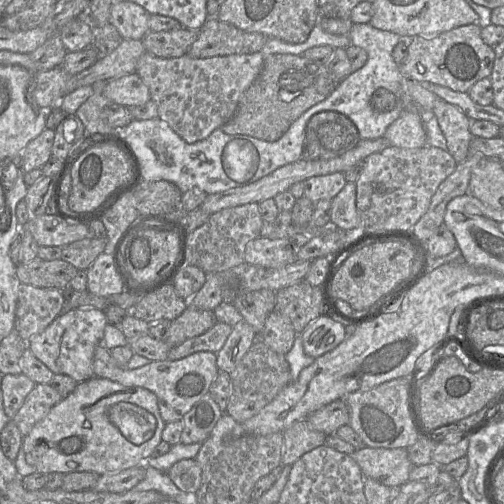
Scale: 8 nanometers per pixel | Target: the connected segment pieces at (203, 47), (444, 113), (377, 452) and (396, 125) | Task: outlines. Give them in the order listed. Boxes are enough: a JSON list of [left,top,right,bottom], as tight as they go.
[[187,17,268,59],[432,98,473,163],[350,446,413,490],[384,110,427,149]]

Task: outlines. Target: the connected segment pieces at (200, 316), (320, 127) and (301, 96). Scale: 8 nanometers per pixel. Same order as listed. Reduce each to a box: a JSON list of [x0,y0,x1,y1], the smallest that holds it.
[[164,304,216,347],[301,111,359,158],[221,55,340,141]]

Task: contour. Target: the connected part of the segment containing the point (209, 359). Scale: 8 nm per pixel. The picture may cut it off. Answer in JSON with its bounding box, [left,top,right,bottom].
[93,344,217,422]

